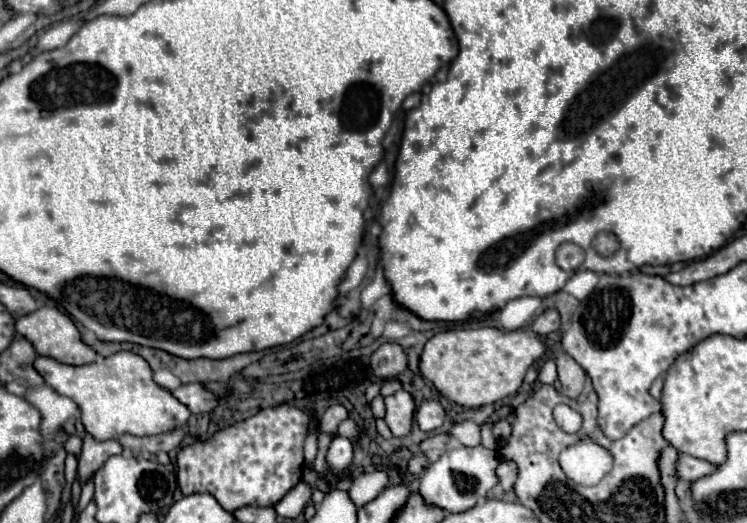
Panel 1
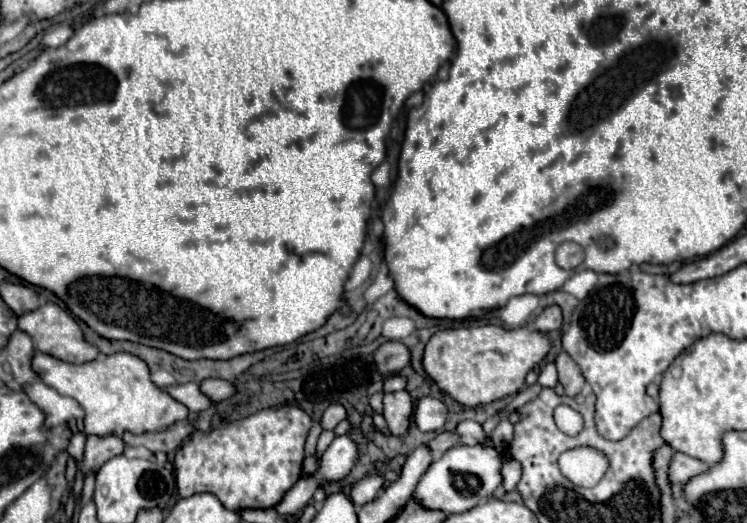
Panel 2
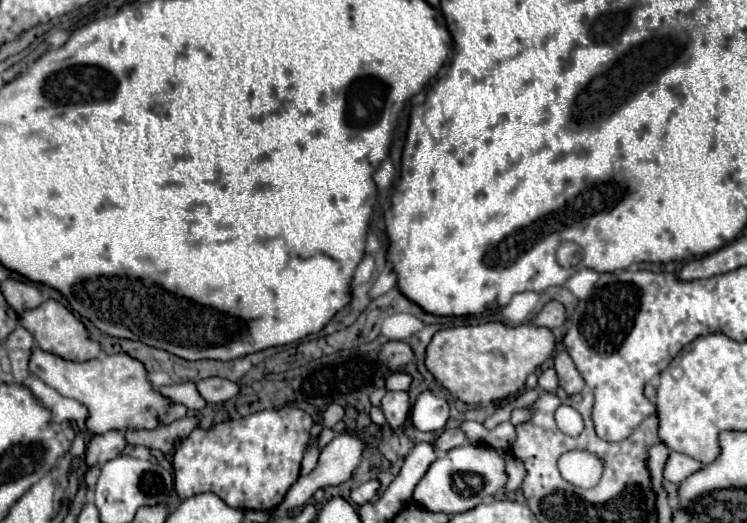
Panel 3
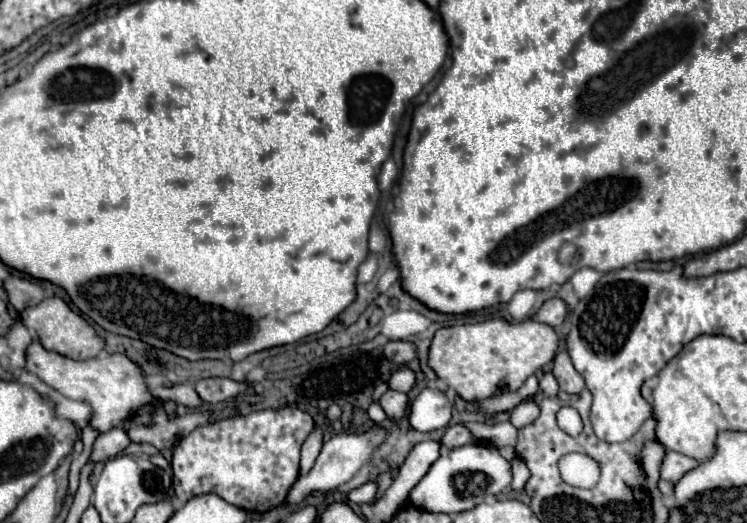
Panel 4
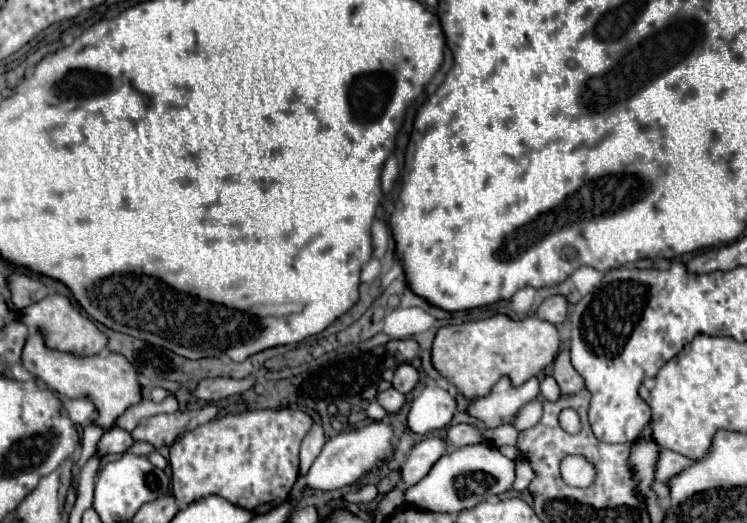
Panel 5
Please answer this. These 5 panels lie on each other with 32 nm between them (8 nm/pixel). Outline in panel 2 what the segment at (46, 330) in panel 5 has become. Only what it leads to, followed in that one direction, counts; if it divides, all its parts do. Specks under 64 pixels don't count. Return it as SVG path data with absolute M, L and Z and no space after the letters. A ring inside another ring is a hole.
M44 304L34 312L22 314L18 318L18 330L26 332L34 340L34 348L38 352L50 354L62 362L84 364L84 362L92 362L98 358L98 348L84 340L78 322L74 322L74 318L68 312L64 312L58 304Z

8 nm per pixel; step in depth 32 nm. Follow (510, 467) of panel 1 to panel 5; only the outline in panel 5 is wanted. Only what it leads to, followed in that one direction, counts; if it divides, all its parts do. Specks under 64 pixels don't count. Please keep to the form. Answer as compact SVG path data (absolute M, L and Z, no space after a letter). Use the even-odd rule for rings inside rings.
M518 458L518 460L514 460L514 462L516 462L516 480L514 480L514 490L522 492L522 490L528 488L528 484L530 484L534 472L532 472L530 464L528 464L524 458Z

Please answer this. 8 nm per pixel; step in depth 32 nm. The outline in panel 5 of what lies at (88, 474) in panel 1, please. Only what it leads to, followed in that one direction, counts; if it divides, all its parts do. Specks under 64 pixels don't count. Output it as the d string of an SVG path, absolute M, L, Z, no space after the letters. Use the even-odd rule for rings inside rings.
M114 426L114 428L110 428L108 432L104 432L102 438L98 440L98 444L96 444L96 454L98 454L98 458L104 458L104 456L108 456L108 454L122 454L122 452L126 452L132 444L134 444L134 440L132 440L130 432L126 432L126 430L122 430L122 428Z

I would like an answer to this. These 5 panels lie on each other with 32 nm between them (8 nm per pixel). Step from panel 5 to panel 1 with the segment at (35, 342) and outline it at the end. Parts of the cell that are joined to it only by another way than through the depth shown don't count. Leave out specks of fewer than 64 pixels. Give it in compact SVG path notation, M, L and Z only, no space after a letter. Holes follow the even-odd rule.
M118 352L80 368L38 356L34 368L40 372L44 382L50 384L50 388L78 404L82 412L82 424L86 432L94 436L94 440L116 440L122 434L150 436L172 432L184 426L190 418L188 408L180 404L172 392L154 382L148 362L134 352Z

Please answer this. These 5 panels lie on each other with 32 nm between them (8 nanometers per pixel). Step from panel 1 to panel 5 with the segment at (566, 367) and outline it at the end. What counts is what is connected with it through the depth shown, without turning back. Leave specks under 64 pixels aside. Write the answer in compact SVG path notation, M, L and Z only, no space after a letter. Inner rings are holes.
M562 350L556 356L552 376L556 378L556 382L558 382L558 386L560 386L560 390L564 394L576 394L576 392L580 392L584 388L584 378L574 370L568 350Z

